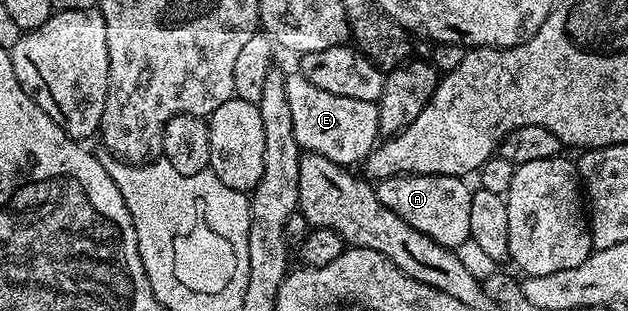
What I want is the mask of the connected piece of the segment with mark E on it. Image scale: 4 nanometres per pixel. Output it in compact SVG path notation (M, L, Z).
M289 75L285 79L285 91L287 95L287 107L291 111L291 127L293 138L298 146L306 153L318 153L331 159L336 165L353 167L353 164L364 162L365 158L373 152L379 141L377 128L379 127L379 115L374 102L363 99L343 99L343 95L331 95L331 91L319 91L315 83L307 83L300 75Z

